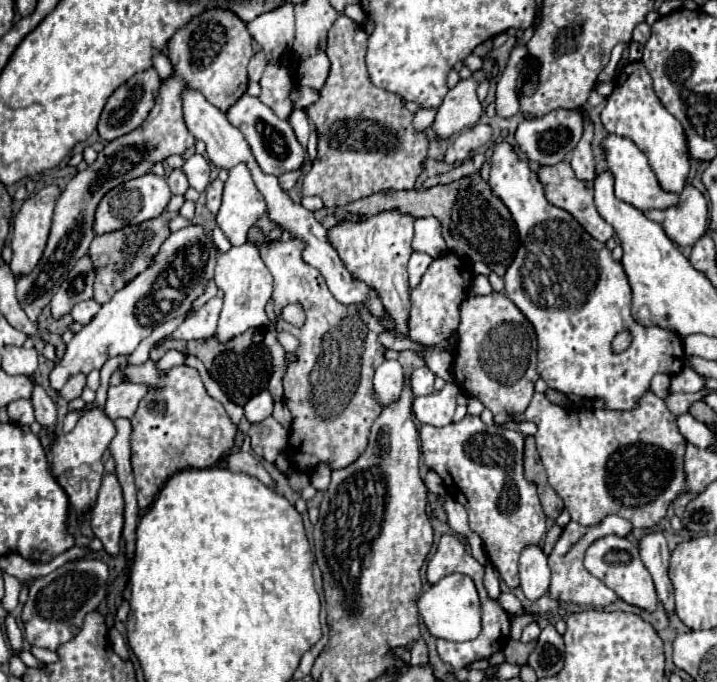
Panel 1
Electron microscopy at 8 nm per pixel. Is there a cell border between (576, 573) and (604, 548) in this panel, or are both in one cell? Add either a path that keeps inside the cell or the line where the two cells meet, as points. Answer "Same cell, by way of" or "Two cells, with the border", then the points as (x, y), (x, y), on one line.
Two cells, with the border (618, 598), (617, 594), (612, 589), (609, 589), (603, 581), (591, 575), (585, 569), (584, 556), (587, 549), (595, 541), (607, 535), (627, 538)

